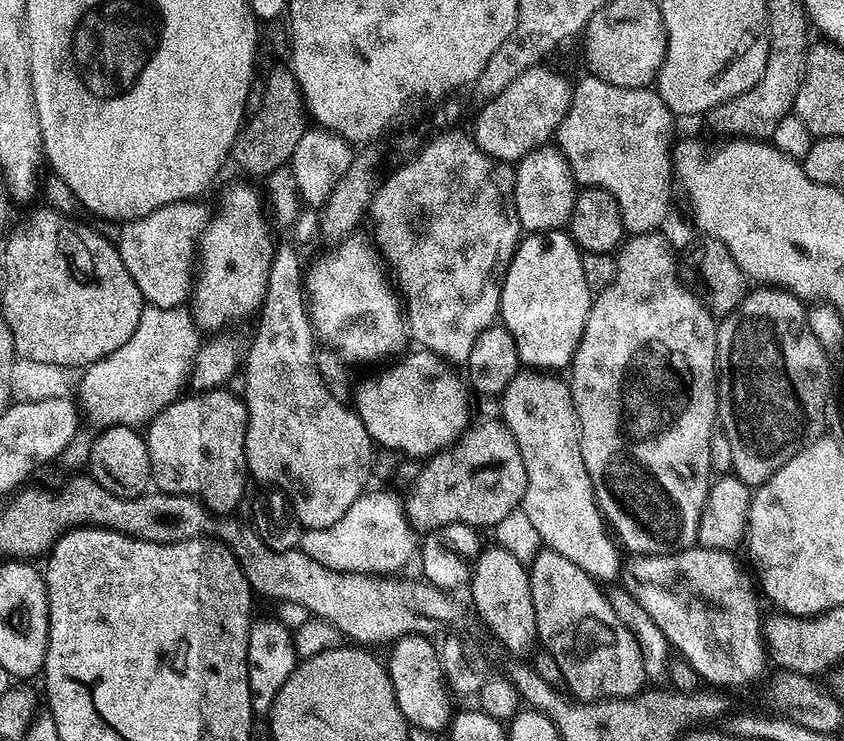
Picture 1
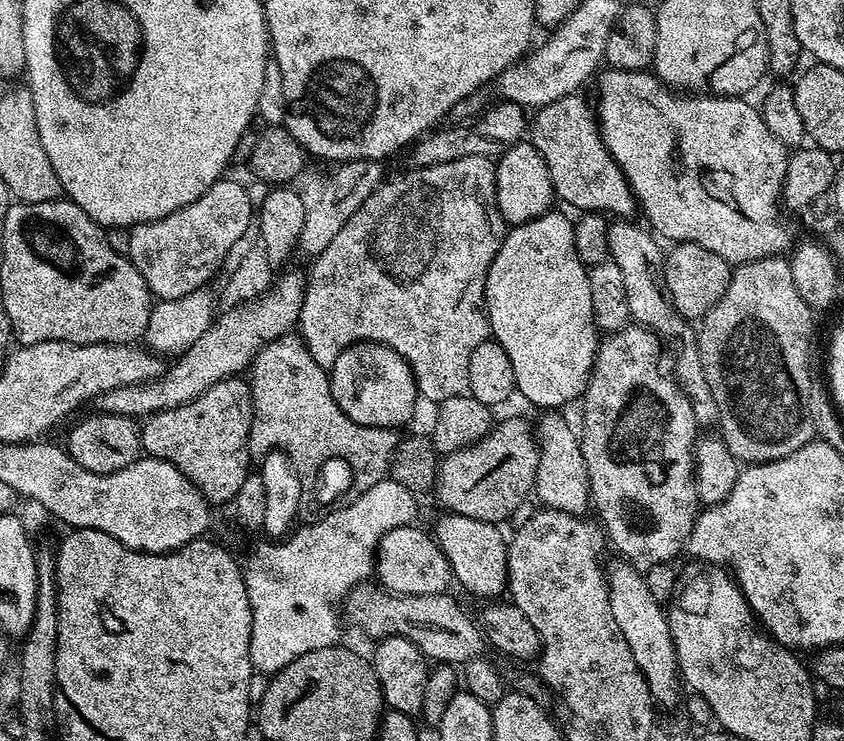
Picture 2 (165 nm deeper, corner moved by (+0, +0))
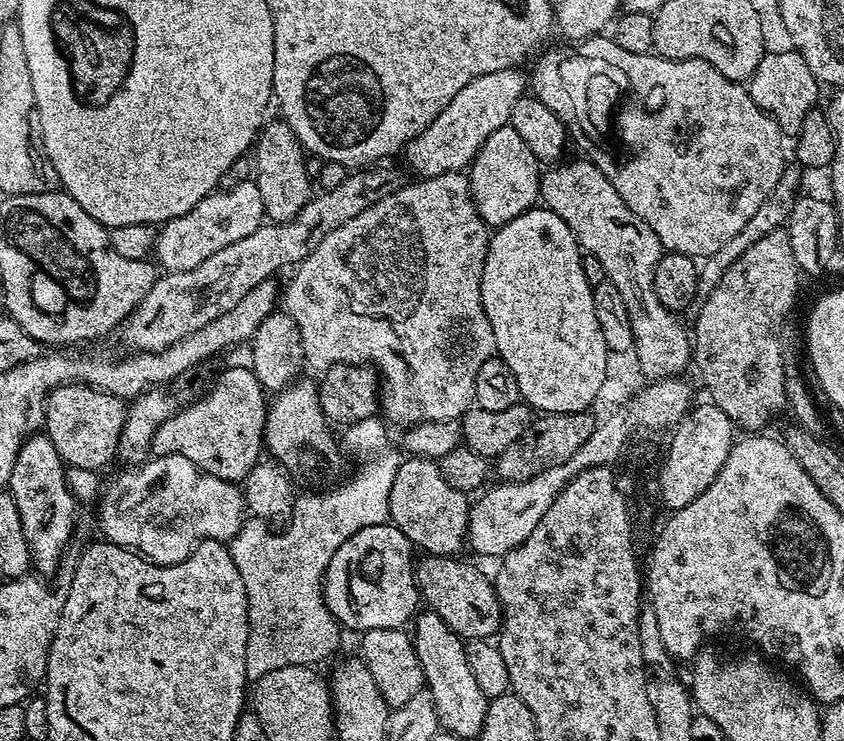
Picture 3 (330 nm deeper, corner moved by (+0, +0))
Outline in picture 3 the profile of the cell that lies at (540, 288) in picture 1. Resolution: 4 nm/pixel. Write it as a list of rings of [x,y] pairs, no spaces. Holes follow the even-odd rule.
[[[533,206],[527,212],[518,214],[518,218],[495,229],[488,241],[488,253],[482,270],[482,290],[480,291],[482,310],[486,310],[486,318],[490,318],[490,330],[494,330],[494,342],[500,359],[506,362],[506,366],[510,366],[514,378],[518,378],[521,401],[540,414],[583,412],[591,409],[595,394],[601,389],[602,380],[605,377],[606,358],[609,350],[606,346],[606,338],[602,338],[602,326],[598,326],[598,314],[594,314],[593,285],[588,284],[586,274],[582,274],[581,255],[581,246],[574,238],[570,226],[566,226],[566,222],[562,222],[562,218],[546,206]]]

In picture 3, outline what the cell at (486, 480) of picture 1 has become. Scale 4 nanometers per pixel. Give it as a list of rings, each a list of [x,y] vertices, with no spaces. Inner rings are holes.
[[[588,410],[583,412],[545,413],[537,417],[530,430],[506,448],[498,457],[496,465],[498,465],[500,478],[507,483],[528,481],[542,473],[543,470],[564,465],[566,460],[578,450],[582,442],[586,442],[586,439],[590,438],[597,423],[596,417]]]

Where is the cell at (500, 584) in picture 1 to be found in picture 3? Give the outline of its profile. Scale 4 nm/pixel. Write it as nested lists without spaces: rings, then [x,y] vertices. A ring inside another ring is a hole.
[[[401,459],[394,474],[394,486],[390,488],[388,518],[394,527],[406,534],[413,546],[425,548],[423,551],[429,556],[456,556],[462,553],[460,551],[466,548],[469,511],[469,497],[446,482],[437,461]]]

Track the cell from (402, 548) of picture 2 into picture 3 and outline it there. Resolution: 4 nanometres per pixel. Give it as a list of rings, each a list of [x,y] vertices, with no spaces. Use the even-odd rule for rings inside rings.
[[[392,523],[366,526],[358,530],[330,558],[330,566],[324,575],[324,601],[330,614],[345,629],[353,628],[356,634],[369,632],[372,628],[404,628],[417,615],[422,604],[420,587],[416,585],[416,569],[412,560],[414,546]]]

